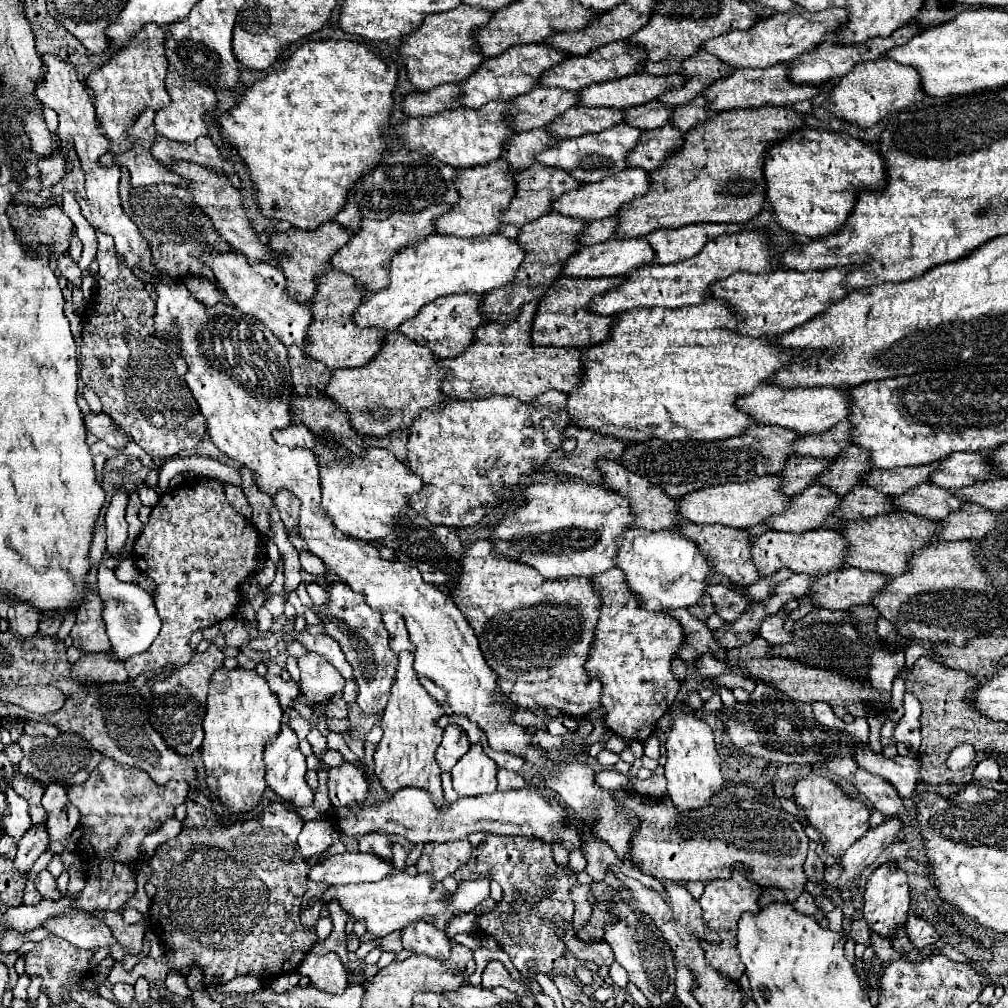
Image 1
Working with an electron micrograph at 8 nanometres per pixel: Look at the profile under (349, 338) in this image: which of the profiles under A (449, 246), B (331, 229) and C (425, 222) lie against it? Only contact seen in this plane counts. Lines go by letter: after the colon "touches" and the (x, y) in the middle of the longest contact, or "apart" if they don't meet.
A: touches (366, 326)
B: touches (316, 283)
C: touches (353, 278)

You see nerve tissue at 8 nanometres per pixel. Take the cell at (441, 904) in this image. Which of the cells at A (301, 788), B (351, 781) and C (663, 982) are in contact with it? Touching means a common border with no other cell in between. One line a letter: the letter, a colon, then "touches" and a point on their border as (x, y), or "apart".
A: apart
B: apart
C: apart

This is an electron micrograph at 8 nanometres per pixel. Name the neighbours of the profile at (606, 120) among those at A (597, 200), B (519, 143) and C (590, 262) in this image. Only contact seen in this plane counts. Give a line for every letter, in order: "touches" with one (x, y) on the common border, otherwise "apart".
A: apart
B: touches (552, 134)
C: apart

